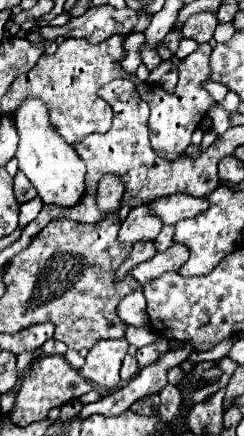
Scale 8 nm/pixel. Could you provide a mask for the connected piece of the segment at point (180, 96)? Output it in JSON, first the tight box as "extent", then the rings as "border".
{"extent":[135,44,215,160],"border":[[[199,44],[199,48],[189,54],[185,60],[179,64],[179,82],[173,94],[165,92],[157,84],[147,84],[147,82],[135,82],[137,92],[141,98],[149,104],[151,116],[149,116],[149,138],[153,150],[165,158],[173,160],[177,156],[183,156],[187,146],[191,144],[191,134],[199,128],[201,120],[209,112],[209,108],[215,106],[213,96],[203,88],[207,80],[211,80],[211,66],[209,66],[209,56],[211,56],[211,46],[209,44]]]}

